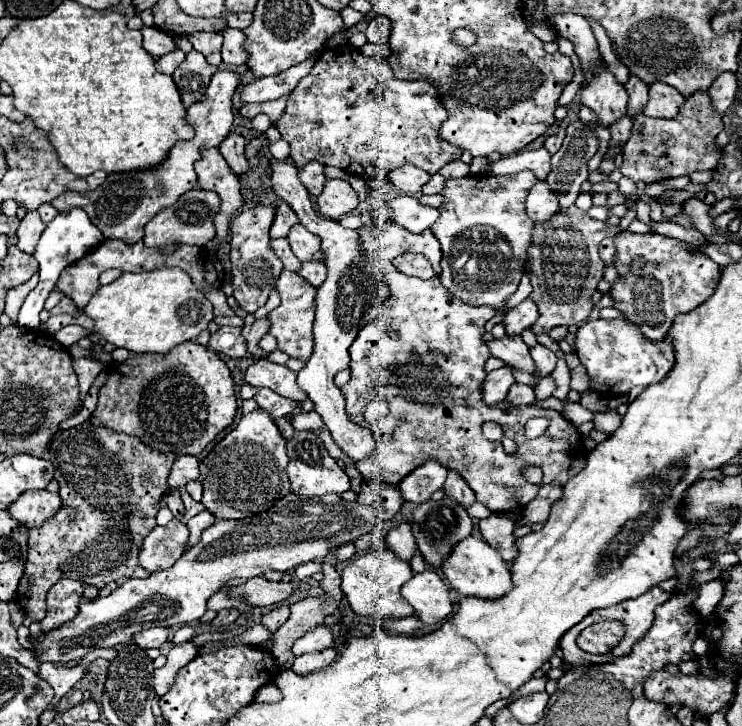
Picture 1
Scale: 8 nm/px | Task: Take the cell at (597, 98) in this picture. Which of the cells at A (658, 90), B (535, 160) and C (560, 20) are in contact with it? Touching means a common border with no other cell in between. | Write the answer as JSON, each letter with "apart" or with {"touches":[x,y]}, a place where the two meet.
{"A":"apart","B":"apart","C":{"touches":[593,66]}}

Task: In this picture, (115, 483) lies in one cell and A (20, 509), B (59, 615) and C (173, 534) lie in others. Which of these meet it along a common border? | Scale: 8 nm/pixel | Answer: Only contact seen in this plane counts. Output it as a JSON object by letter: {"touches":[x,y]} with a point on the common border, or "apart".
{"A":{"touches":[52,515]},"B":{"touches":[53,585]},"C":{"touches":[139,551]}}

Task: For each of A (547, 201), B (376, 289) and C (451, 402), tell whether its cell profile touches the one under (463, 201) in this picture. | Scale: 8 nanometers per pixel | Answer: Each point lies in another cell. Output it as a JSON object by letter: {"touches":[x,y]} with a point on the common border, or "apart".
{"A":{"touches":[525,200]},"B":"apart","C":{"touches":[445,287]}}

